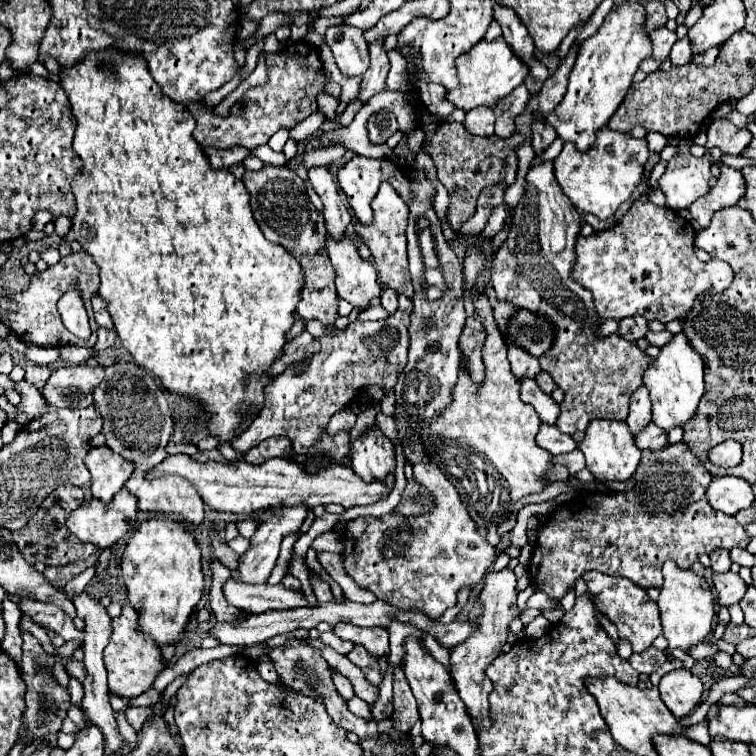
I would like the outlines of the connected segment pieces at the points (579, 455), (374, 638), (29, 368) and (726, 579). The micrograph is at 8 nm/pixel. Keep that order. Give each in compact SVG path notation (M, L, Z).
M575 448L575 452L569 452L567 456L553 456L551 462L553 464L565 464L569 468L571 476L575 476L579 470L585 468L585 458L583 458L583 452L579 448Z
M337 624L335 634L343 640L351 640L353 644L361 644L375 658L389 656L389 636L381 626L357 628L353 624Z
M27 362L25 364L25 380L29 380L29 382L33 382L39 390L41 390L41 386L47 382L47 378L49 378L49 374L53 372L53 368L51 366L39 366L39 364L31 364L31 362Z
M723 572L723 574L713 574L713 586L715 586L715 596L721 606L731 606L737 604L745 590L747 584L739 578L739 574L733 572Z

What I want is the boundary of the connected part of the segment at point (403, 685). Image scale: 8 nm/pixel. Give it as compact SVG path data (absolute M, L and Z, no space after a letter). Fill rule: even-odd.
M400 665L394 668L393 706L394 728L402 732L409 732L420 720L420 715L415 697Z

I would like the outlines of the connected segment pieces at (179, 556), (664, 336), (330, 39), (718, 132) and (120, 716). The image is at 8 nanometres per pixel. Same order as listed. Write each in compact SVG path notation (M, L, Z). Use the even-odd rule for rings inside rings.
M169 516L143 520L127 540L121 570L129 592L129 604L139 612L139 630L159 646L179 644L193 608L203 596L201 550L187 526Z
M663 330L663 332L647 332L643 338L645 338L651 346L665 346L667 342L671 342L673 334L667 332L667 330Z
M349 24L329 26L325 44L331 48L337 66L345 76L361 76L367 70L369 48L367 40L363 40L363 30Z
M727 118L715 120L707 128L707 144L705 148L719 148L723 154L739 154L751 142L751 132L747 128L737 128Z
M114 712L114 717L116 719L119 732L123 736L123 740L125 742L123 748L119 751L119 754L127 755L136 747L138 735L126 720L124 713Z

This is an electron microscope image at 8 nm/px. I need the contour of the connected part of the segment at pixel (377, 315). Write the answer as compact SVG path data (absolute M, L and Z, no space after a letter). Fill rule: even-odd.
M374 306L370 307L364 311L362 311L358 319L360 321L375 321L375 320L381 320L381 319L386 319L389 317L389 314L387 311L381 306Z

